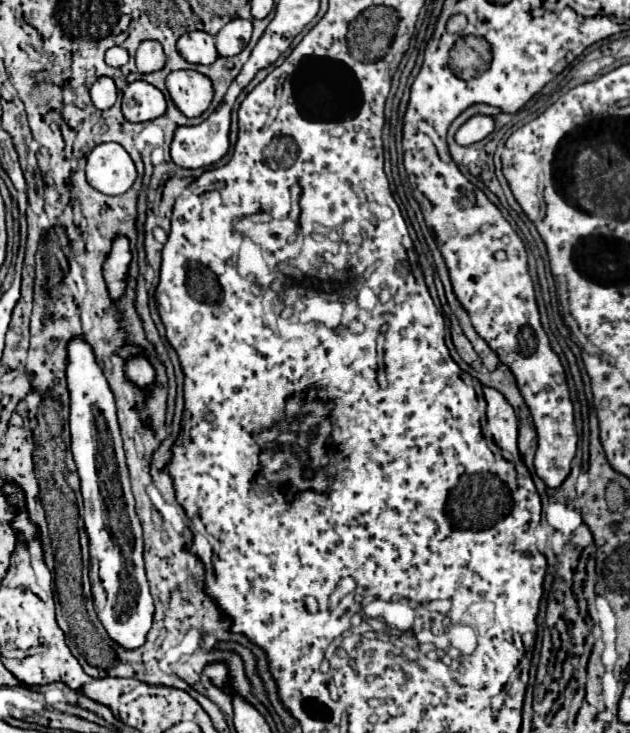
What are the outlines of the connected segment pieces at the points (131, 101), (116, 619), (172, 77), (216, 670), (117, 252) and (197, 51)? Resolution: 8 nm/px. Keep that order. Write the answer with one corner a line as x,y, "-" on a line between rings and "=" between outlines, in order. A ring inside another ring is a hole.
139,80
127,84
123,90
123,116
129,122
155,120
165,112
165,98
161,90
=
73,336
67,344
67,392
71,452
81,478
85,504
85,528
91,552
91,588
95,612
109,638
125,650
145,644
153,622
153,598
143,568
143,532
135,516
135,500
129,486
129,472
119,436
115,398
91,344
83,336
=
175,70
167,76
165,82
173,104
187,116
195,118
201,116
213,98
211,80
195,70
=
209,664
203,672
215,686
227,686
227,668
223,664
=
117,236
115,242
113,242
113,248
111,248
111,254
109,254
109,258
107,258
105,266
103,266
111,298
119,298
123,294
129,262
131,262
129,242
127,242
125,236
=
187,32
177,40
179,54
191,64
213,64
217,60
215,38
207,32

